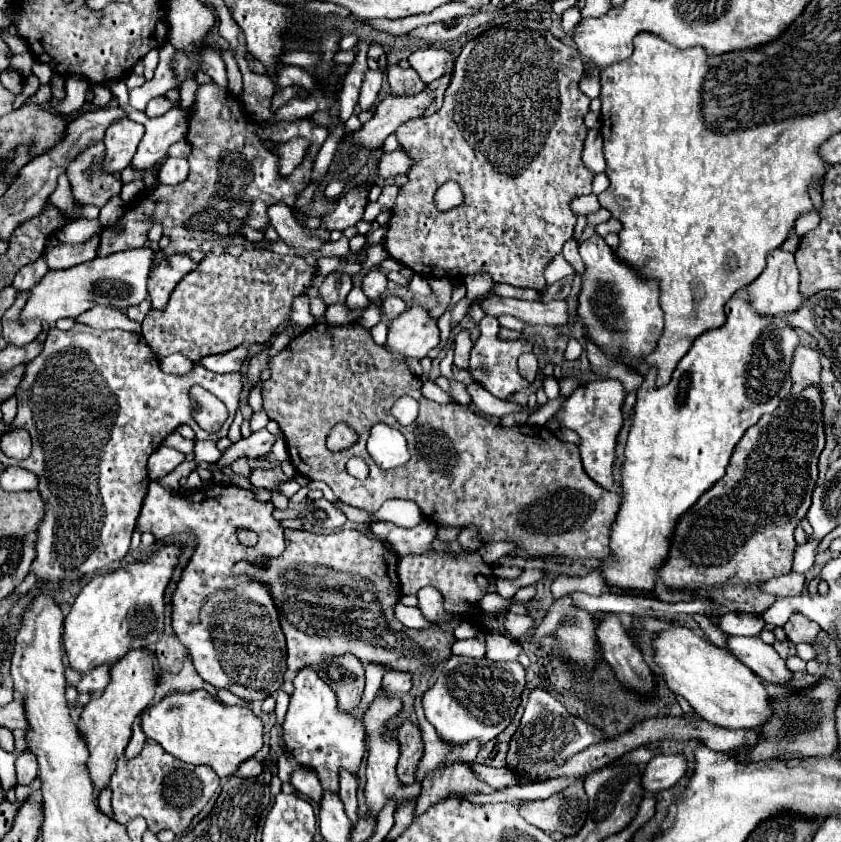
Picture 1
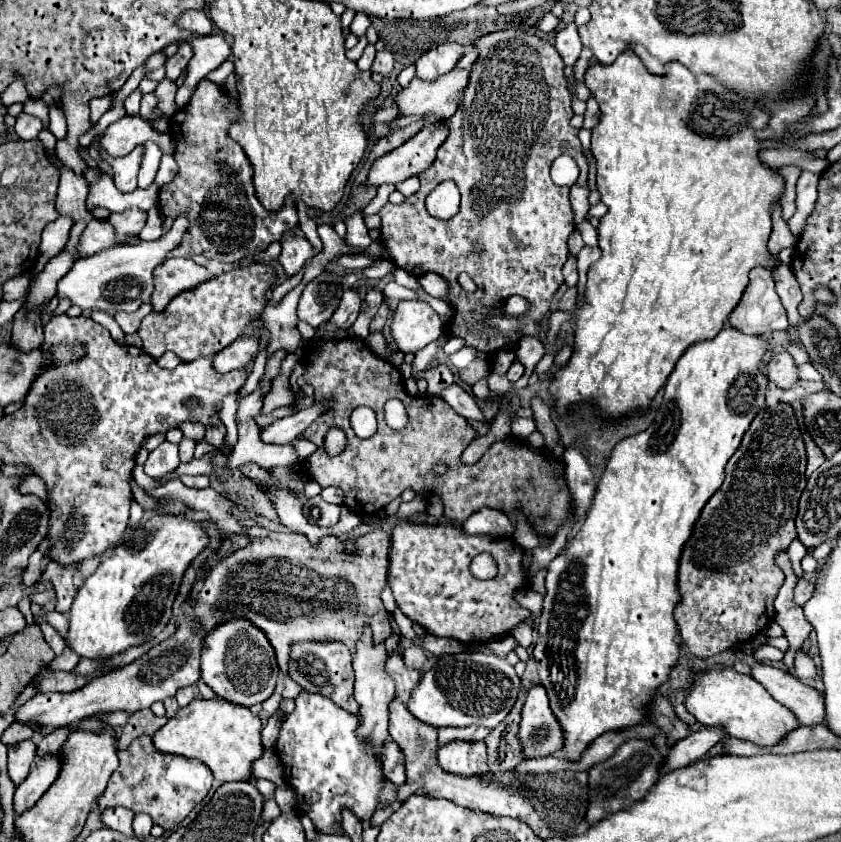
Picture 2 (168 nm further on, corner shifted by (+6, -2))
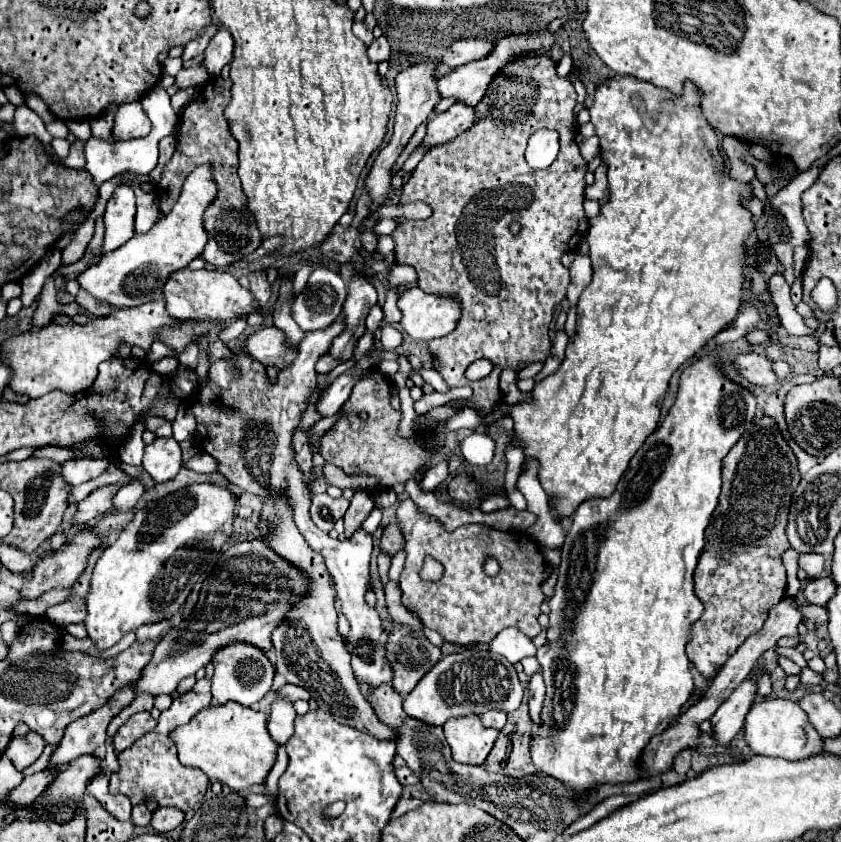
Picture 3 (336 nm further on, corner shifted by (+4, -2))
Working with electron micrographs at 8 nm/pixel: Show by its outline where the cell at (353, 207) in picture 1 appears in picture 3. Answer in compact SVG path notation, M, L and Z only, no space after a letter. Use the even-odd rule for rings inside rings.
M453 104L449 110L435 114L433 120L427 124L427 136L419 148L431 150L435 146L447 144L449 140L457 138L461 132L471 128L473 124L473 108L465 104Z

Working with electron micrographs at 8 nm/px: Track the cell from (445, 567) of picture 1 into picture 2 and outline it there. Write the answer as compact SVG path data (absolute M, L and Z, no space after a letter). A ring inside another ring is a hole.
M399 520L391 532L391 552L389 552L389 586L393 590L397 606L407 618L421 624L429 634L441 638L455 638L463 644L487 642L493 636L507 634L521 622L525 622L531 612L521 608L515 594L527 586L527 574L523 572L523 548L515 538L493 538L493 536L471 536L463 528L453 524L415 524L409 520ZM489 552L497 564L499 572L493 580L477 580L469 572L469 564L475 554Z

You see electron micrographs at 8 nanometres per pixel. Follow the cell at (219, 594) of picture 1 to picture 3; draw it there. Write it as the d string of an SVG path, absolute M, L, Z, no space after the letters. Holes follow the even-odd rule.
M229 644L213 654L211 664L215 668L215 674L211 678L211 692L219 704L233 700L243 706L253 706L271 690L275 668L267 660L265 652L253 648L251 644Z

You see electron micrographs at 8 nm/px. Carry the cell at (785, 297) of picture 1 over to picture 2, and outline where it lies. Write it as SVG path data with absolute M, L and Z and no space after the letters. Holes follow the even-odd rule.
M753 268L749 272L749 286L737 308L731 312L729 324L749 336L789 328L787 312L775 292L773 278L765 268Z

